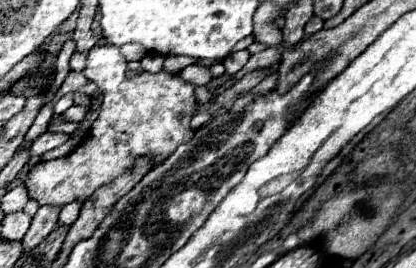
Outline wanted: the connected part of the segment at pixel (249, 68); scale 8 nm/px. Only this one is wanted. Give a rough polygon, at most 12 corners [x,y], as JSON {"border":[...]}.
{"border":[[267,48],[253,54],[249,62],[235,74],[235,80],[245,74],[271,68],[281,62],[283,48]]}

